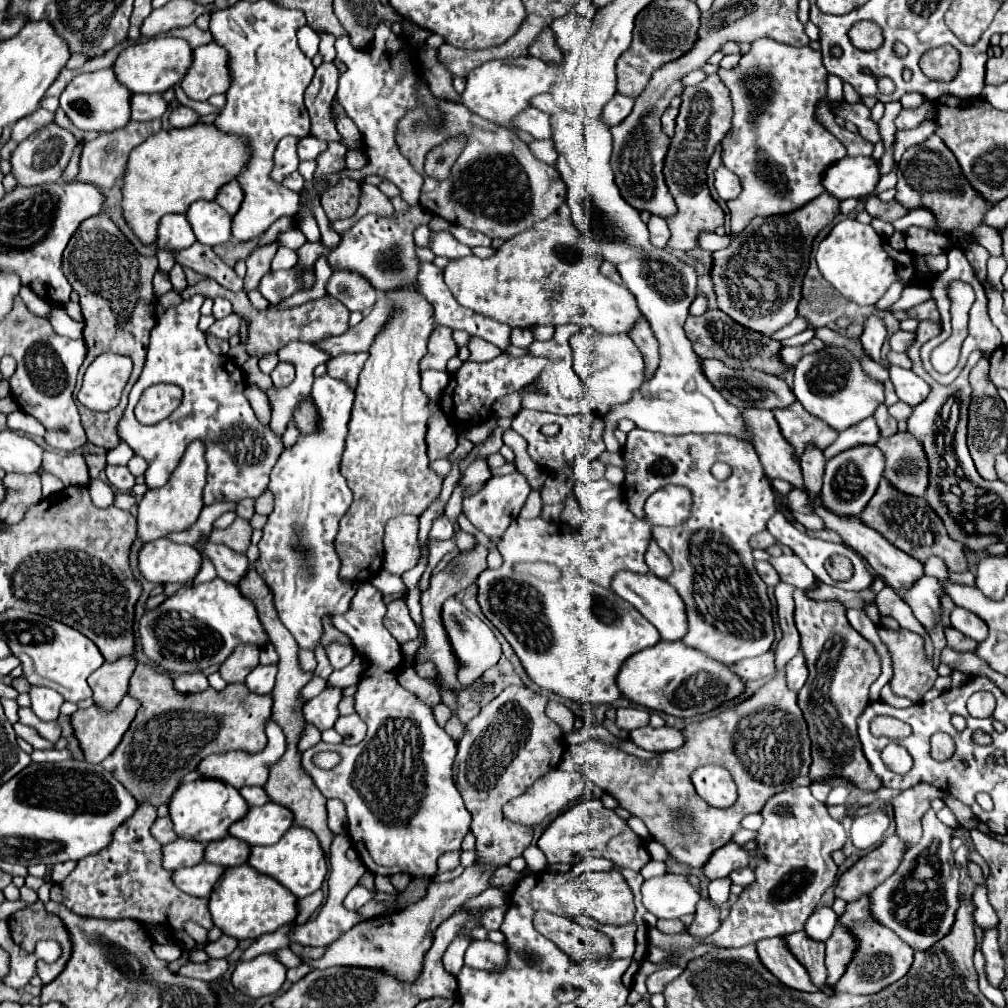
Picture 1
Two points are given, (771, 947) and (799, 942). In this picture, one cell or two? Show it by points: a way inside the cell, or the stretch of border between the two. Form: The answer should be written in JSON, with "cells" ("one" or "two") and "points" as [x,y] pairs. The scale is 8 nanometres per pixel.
{"cells":"two","points":[[784,937],[786,944],[790,947],[790,952],[806,968],[811,981],[819,990]]}

